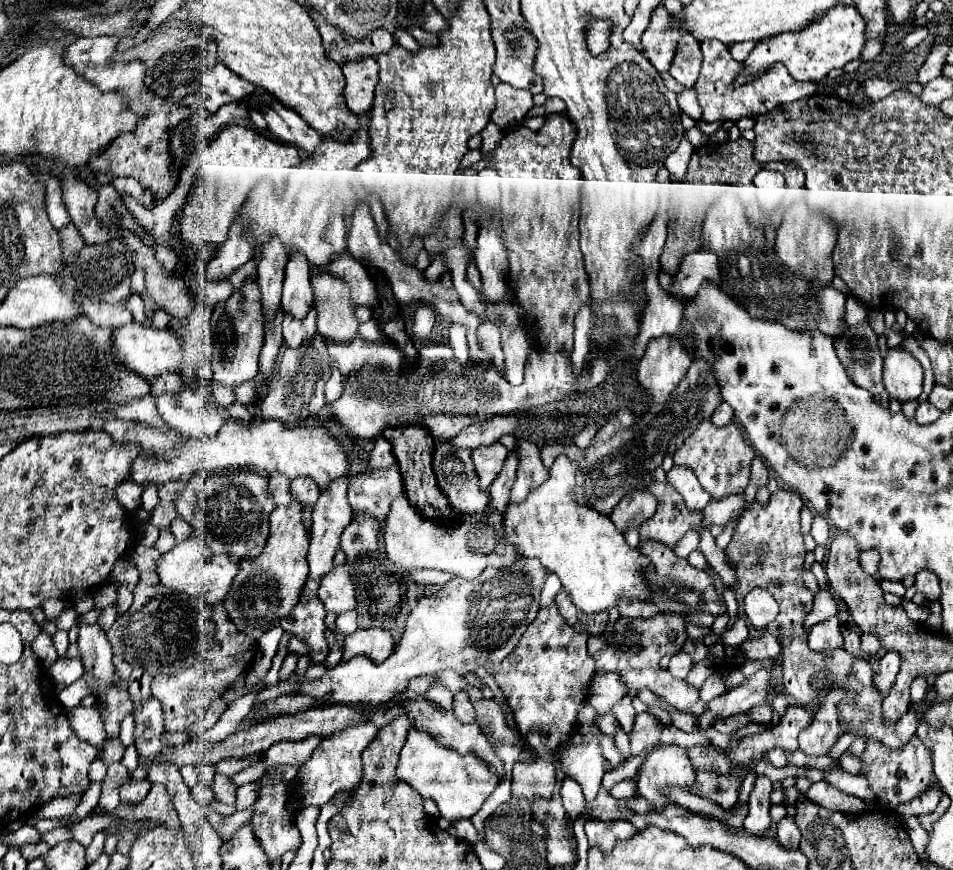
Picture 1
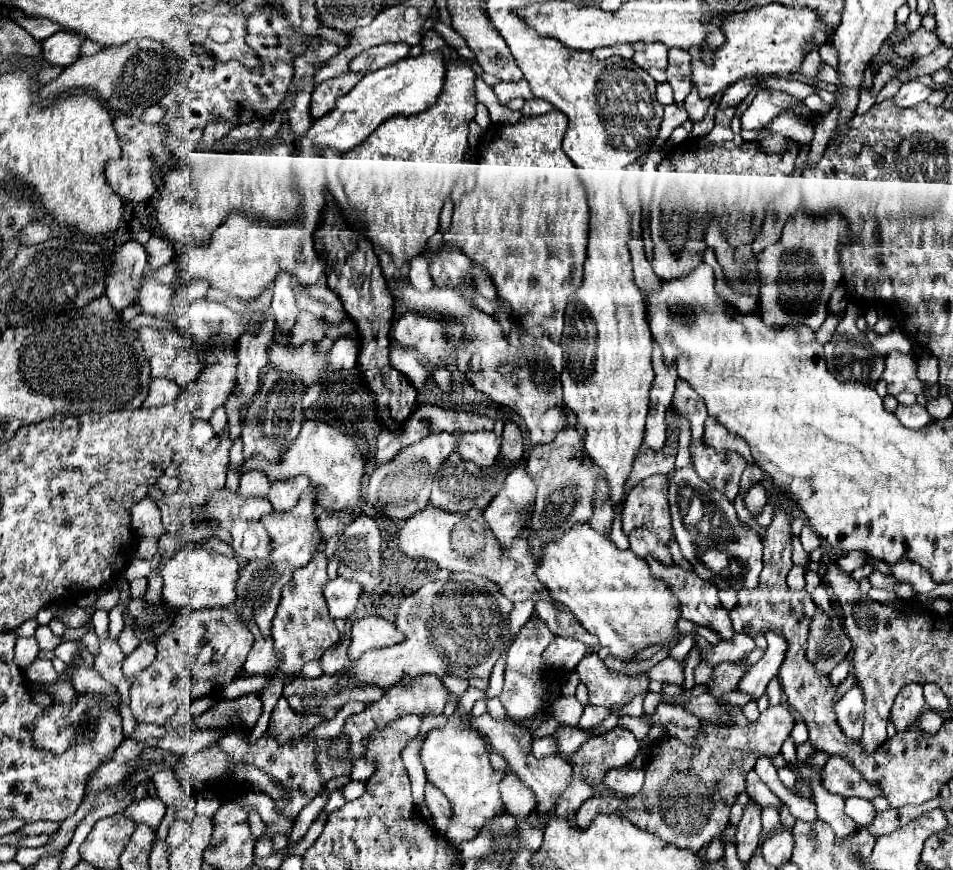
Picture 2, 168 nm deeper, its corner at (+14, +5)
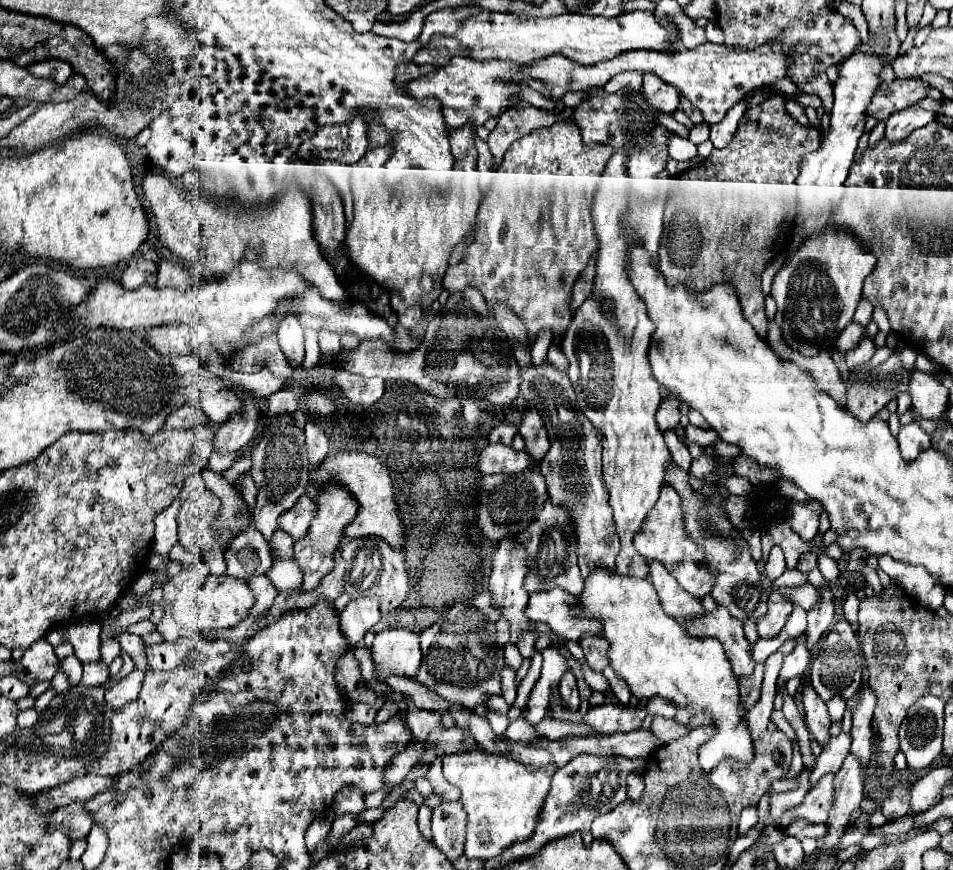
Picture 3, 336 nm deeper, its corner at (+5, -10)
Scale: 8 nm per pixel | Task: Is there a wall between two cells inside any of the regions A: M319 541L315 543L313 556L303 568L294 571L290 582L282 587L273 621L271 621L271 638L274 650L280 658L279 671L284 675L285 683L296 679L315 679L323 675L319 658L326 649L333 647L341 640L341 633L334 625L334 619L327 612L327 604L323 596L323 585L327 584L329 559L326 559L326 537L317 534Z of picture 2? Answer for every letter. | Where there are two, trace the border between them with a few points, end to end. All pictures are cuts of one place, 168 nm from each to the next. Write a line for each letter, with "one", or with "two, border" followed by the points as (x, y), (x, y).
A: two, border (318, 661), (311, 660), (306, 662), (293, 678)

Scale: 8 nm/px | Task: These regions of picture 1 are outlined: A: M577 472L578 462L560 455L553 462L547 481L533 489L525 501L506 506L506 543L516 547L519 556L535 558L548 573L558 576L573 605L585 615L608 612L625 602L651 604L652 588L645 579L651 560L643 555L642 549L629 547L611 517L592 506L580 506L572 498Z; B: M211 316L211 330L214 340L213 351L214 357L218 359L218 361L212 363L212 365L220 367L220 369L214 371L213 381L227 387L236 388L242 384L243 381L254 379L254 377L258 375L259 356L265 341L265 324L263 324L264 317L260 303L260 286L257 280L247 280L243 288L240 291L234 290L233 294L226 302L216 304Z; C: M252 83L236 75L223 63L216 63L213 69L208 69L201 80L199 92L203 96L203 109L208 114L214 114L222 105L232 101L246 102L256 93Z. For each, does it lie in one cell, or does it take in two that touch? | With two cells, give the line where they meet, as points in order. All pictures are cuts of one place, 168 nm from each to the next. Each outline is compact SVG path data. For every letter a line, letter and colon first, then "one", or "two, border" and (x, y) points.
A: one
B: one
C: one

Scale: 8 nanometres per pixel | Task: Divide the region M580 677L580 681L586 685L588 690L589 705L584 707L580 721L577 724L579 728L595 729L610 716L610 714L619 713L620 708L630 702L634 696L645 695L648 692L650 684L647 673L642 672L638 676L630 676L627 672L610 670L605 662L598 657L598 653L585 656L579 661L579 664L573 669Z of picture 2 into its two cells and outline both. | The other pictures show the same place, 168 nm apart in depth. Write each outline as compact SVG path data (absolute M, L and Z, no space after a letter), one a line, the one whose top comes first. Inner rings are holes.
M598 653L585 656L573 669L588 690L589 705L624 707L634 696L645 695L650 684L647 673L630 676L627 672L610 670Z
M587 705L584 707L584 713L582 714L580 721L577 724L579 728L595 729L595 726L599 726L610 716L610 714L619 713L619 707L607 707L607 706L594 706Z

